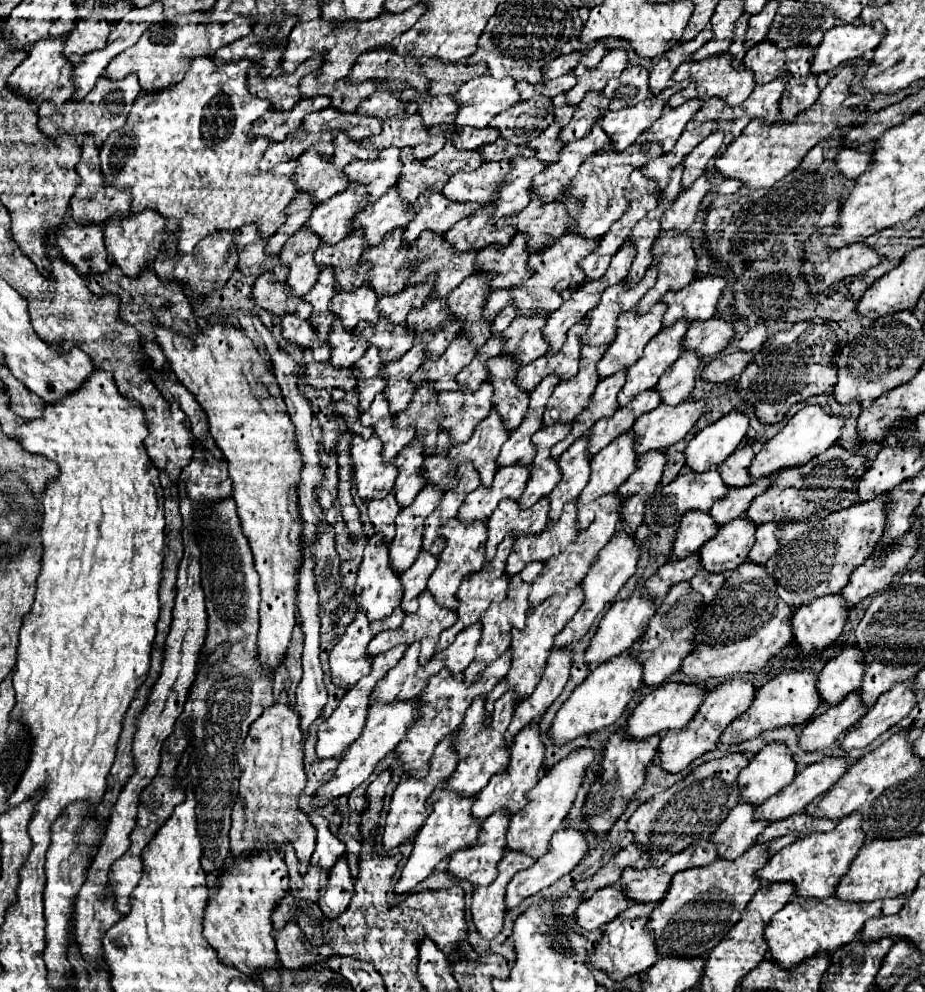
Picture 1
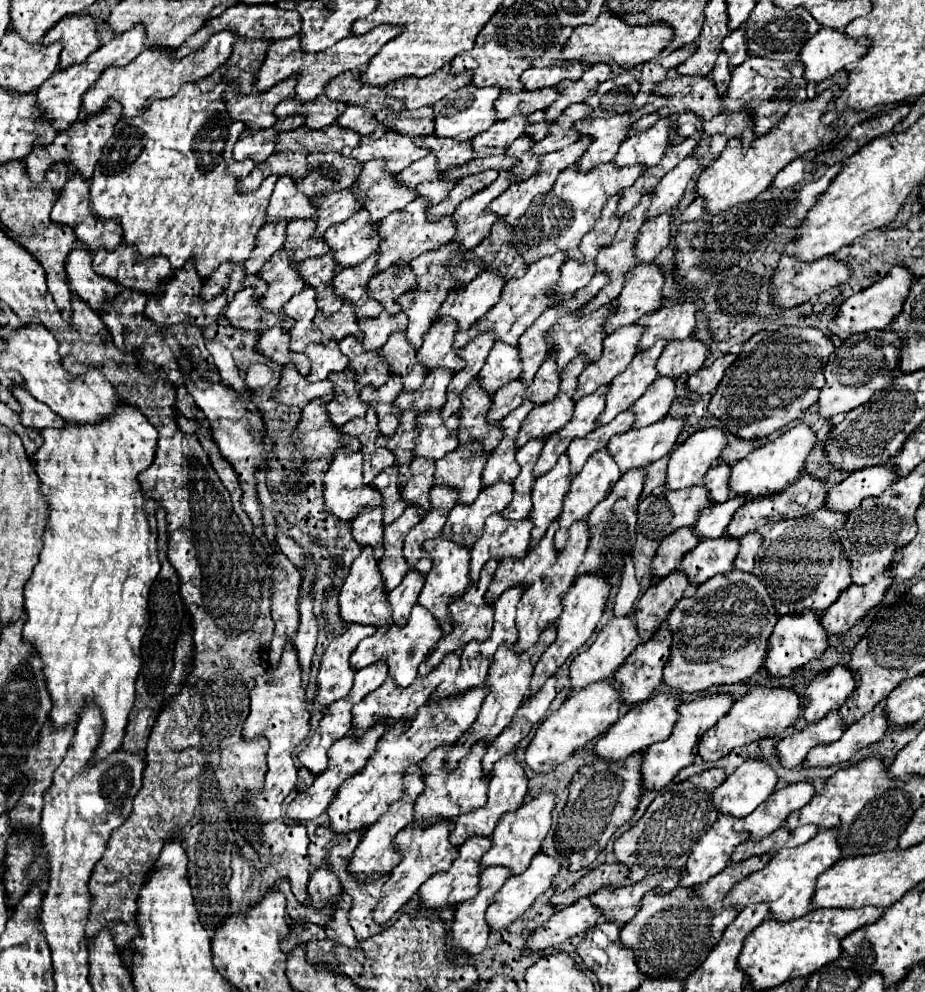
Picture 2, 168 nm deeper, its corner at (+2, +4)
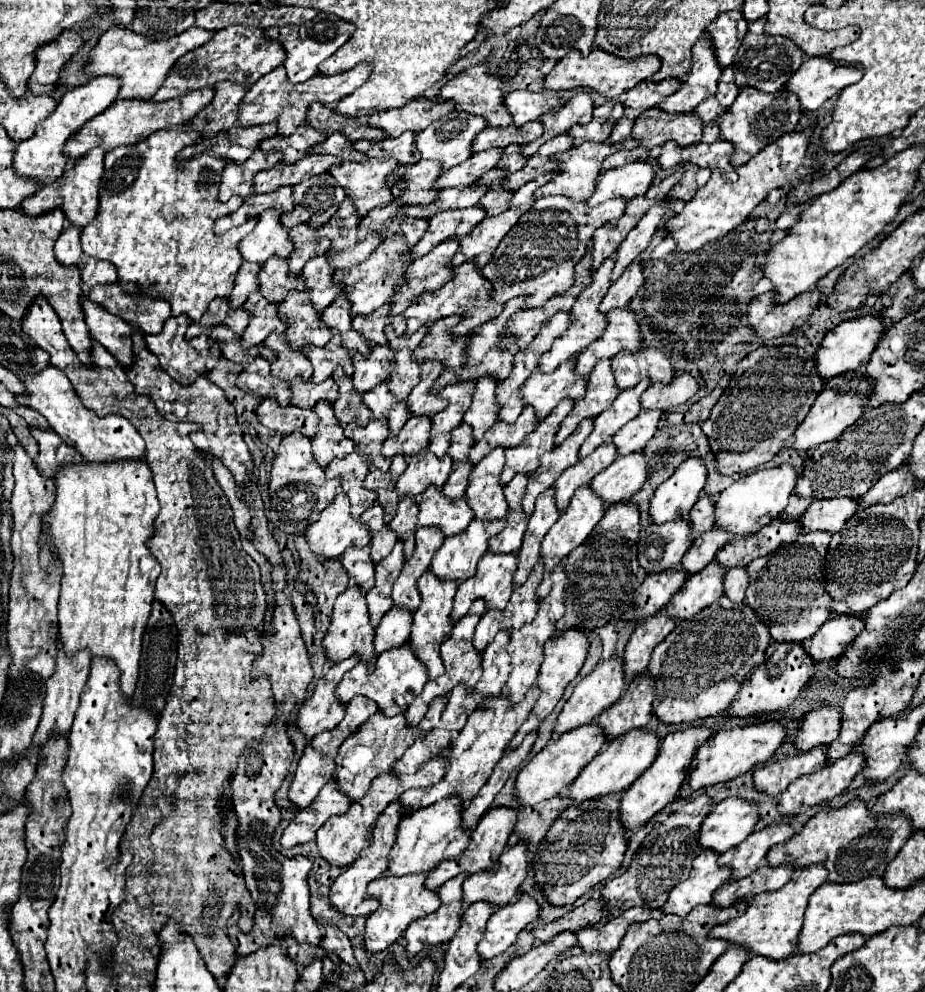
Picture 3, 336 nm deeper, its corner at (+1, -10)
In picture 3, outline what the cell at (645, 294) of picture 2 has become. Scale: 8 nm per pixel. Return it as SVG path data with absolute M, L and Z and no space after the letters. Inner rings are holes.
M613 309L605 317L607 327L603 335L577 357L575 373L581 377L587 377L599 359L611 359L617 351L639 351L643 345L635 313L629 309Z

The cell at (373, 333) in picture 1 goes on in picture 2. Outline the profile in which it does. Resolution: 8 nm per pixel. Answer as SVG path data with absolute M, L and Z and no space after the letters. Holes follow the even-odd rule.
M348 335L340 341L340 349L350 359L350 369L356 371L356 381L360 385L372 383L374 387L382 387L388 381L388 361L380 359L380 349L372 353L364 353L364 345L354 335Z

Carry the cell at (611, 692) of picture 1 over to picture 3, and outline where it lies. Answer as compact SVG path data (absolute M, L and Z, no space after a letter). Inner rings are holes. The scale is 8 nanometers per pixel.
M589 723L583 727L577 727L565 735L561 735L559 739L553 737L517 775L515 781L515 797L523 803L523 805L537 805L545 799L551 799L555 795L559 795L567 785L571 785L575 781L575 777L583 771L583 767L587 763L593 761L595 755L601 753L601 749L605 749L605 735L601 731L601 727Z

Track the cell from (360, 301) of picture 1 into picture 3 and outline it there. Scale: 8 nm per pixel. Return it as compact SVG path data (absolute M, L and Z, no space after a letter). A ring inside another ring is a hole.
M337 333L331 337L331 341L323 349L305 347L303 351L307 351L307 357L313 363L313 377L311 377L313 383L325 381L337 365L341 365L345 369L345 375L353 373L353 363L351 363L349 351L341 349L341 339Z

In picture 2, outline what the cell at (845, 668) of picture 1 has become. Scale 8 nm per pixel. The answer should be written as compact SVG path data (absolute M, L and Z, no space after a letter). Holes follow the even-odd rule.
M836 665L832 669L824 669L806 687L808 691L806 699L810 703L804 705L804 719L808 723L814 723L822 719L828 711L840 709L844 701L850 697L850 693L854 691L854 687L856 681L848 667Z

